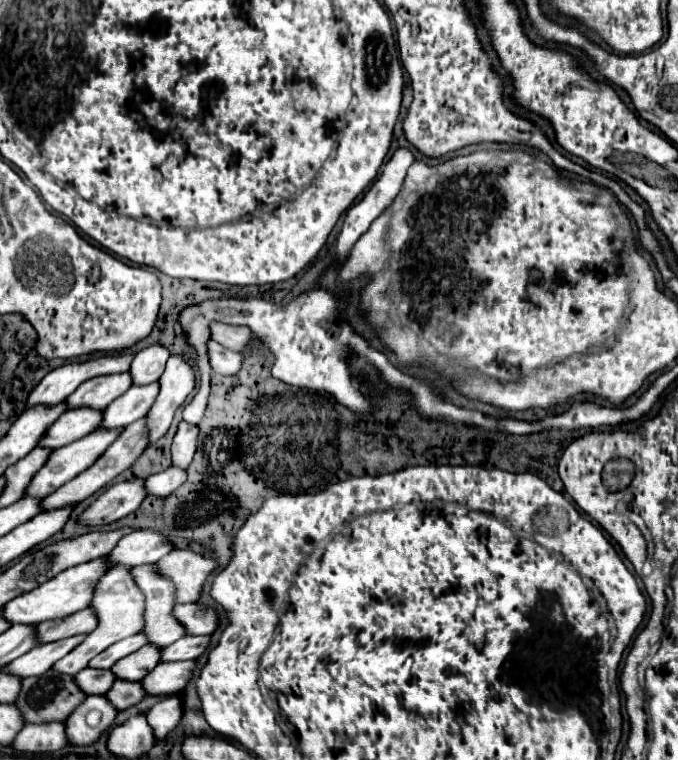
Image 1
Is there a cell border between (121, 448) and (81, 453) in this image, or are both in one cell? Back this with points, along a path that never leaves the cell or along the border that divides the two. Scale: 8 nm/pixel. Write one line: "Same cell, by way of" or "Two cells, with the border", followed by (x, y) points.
Two cells, with the border (72, 479), (77, 477), (82, 471), (86, 471), (88, 467), (91, 467), (99, 457), (99, 454), (105, 448), (108, 448), (123, 430)

